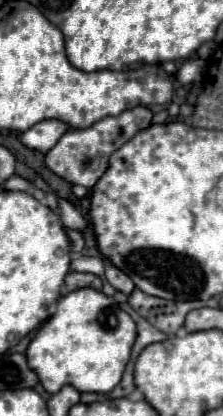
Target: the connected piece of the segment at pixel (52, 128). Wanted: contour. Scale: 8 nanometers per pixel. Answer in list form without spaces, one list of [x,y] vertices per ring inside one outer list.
[[[47,119],[47,121],[41,121],[41,123],[33,125],[31,129],[23,131],[21,133],[21,143],[31,147],[31,149],[37,149],[41,153],[47,153],[59,141],[59,137],[65,131],[67,131],[67,123],[65,121]]]

